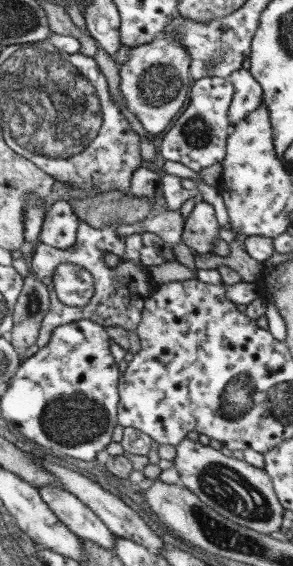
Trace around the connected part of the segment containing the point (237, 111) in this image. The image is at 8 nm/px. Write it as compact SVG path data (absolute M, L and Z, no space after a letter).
M246 69L232 72L227 79L234 88L234 95L228 110L230 133L233 133L250 112L263 108L263 89Z

